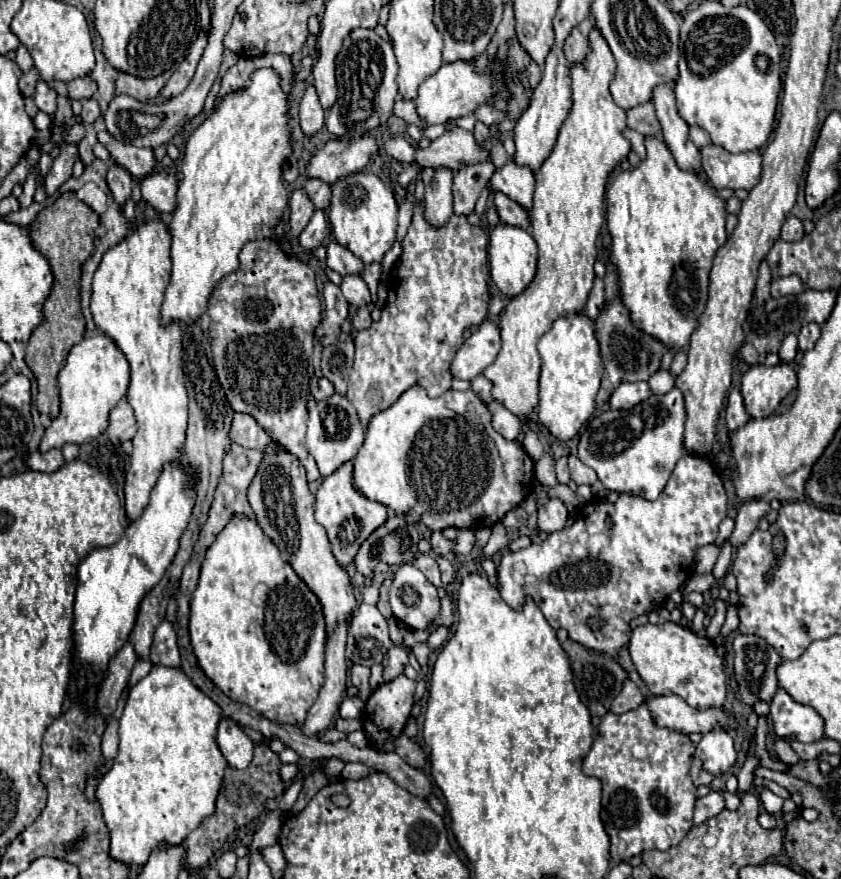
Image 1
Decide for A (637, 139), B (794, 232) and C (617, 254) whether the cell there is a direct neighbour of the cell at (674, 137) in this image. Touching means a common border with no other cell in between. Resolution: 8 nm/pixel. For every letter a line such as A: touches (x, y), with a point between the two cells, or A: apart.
A: apart
B: apart
C: touches (675, 158)

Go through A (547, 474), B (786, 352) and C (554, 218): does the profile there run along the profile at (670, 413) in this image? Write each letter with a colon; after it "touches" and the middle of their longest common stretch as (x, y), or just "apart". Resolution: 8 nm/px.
A: apart
B: apart
C: apart

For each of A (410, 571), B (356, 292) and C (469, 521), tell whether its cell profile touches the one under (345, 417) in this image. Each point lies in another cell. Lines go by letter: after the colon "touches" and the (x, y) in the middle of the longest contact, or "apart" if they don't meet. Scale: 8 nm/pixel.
A: apart
B: apart
C: touches (361, 444)

